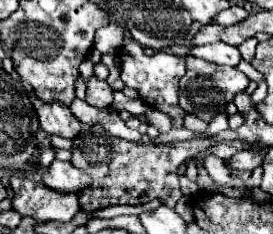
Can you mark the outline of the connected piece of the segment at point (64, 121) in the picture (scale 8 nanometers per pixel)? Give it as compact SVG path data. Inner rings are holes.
M30 93L28 99L32 99L32 105L36 107L40 127L46 133L72 139L82 131L80 121L72 115L70 107L64 107L64 103L44 103L42 99L36 97L36 93Z

